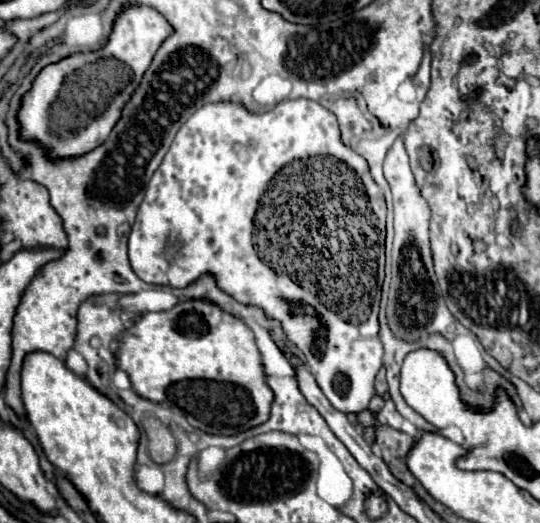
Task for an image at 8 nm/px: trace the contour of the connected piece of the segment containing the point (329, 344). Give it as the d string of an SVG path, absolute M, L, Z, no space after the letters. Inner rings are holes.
M307 98L285 100L285 102L277 104L273 110L263 112L263 114L251 114L243 108L243 104L231 104L231 102L205 104L203 108L199 108L181 126L181 130L177 132L159 170L153 174L153 182L149 182L145 200L139 206L137 220L129 234L131 268L143 282L171 286L171 288L185 288L187 284L197 280L199 274L211 272L211 274L215 274L219 288L225 290L229 296L233 296L237 302L261 306L269 318L279 320L287 334L287 340L303 350L309 370L317 380L317 386L323 390L323 394L327 396L331 406L343 414L359 414L361 410L365 410L369 406L369 400L375 394L373 382L381 368L381 358L383 358L383 346L379 342L379 322L377 322L381 284L383 284L383 268L385 268L383 248L385 248L385 198L383 198L381 188L377 188L377 184L373 182L365 158L361 158L357 152L353 152L351 148L347 148L341 142L339 124L337 124L335 114Z

